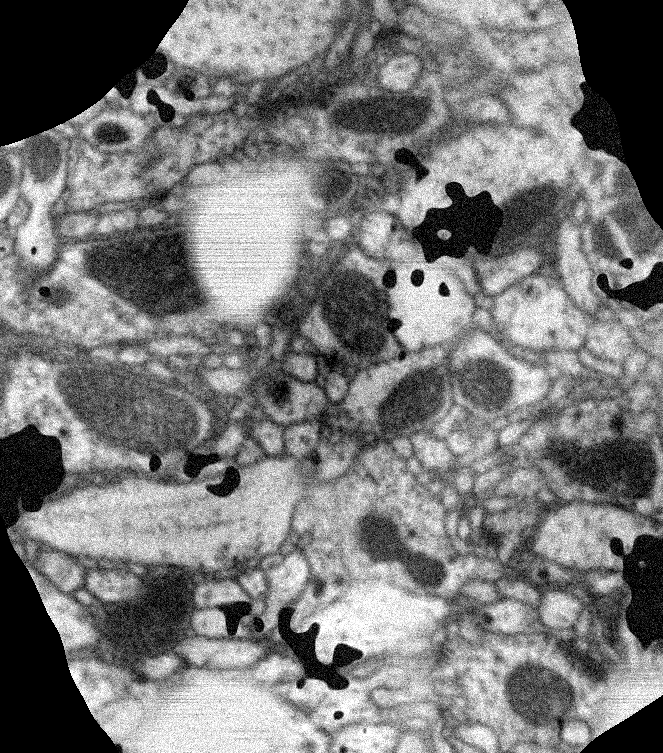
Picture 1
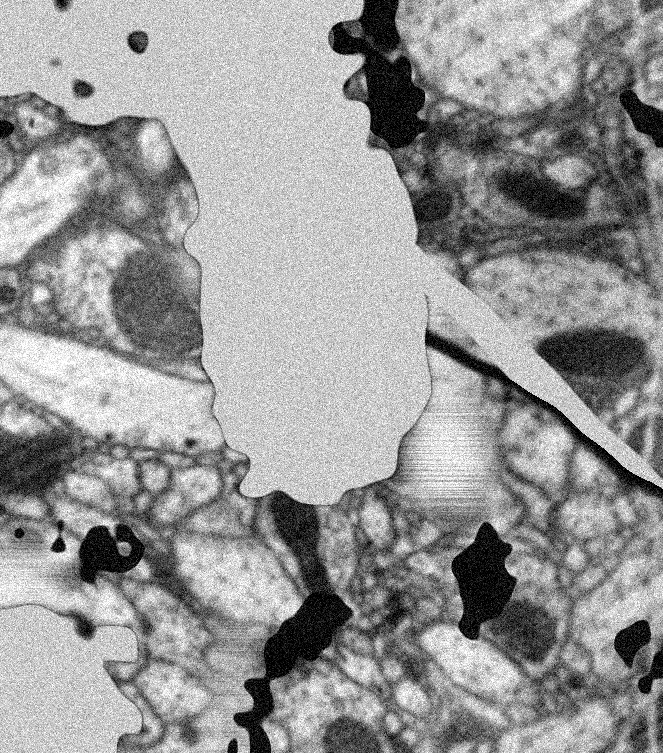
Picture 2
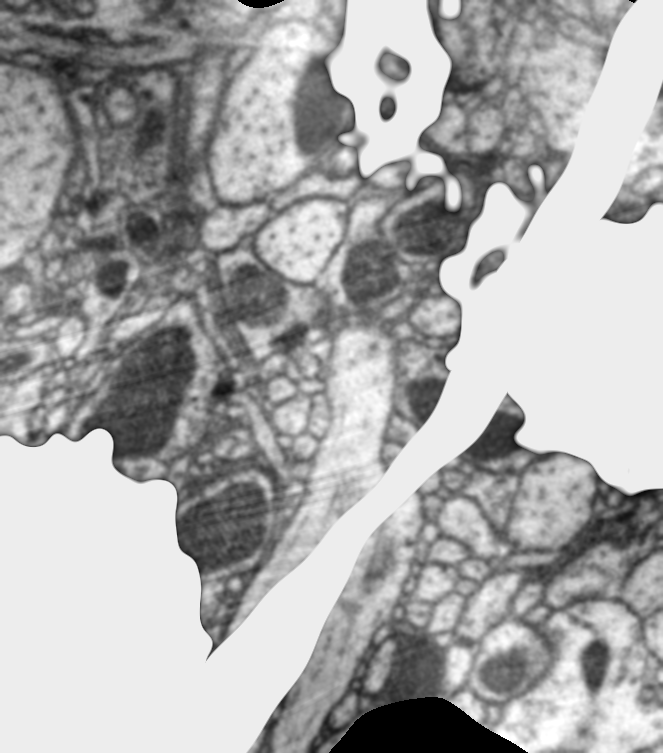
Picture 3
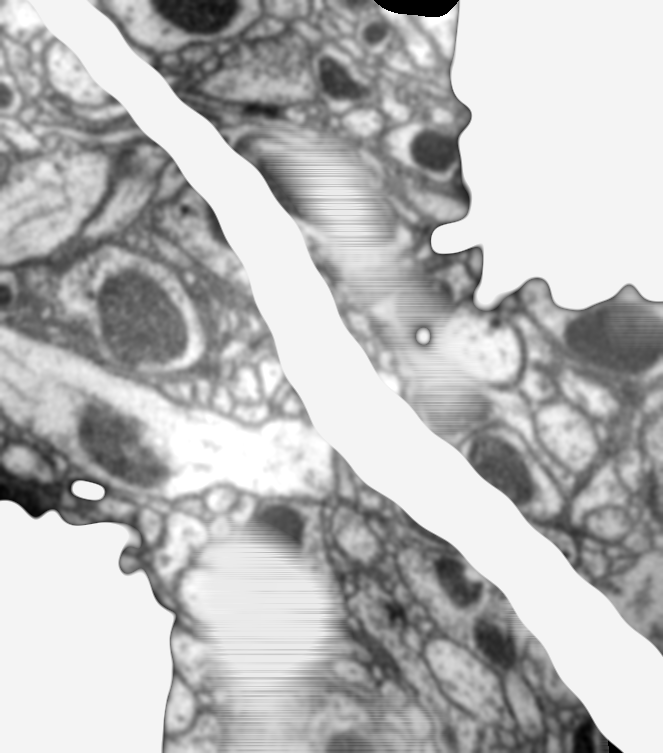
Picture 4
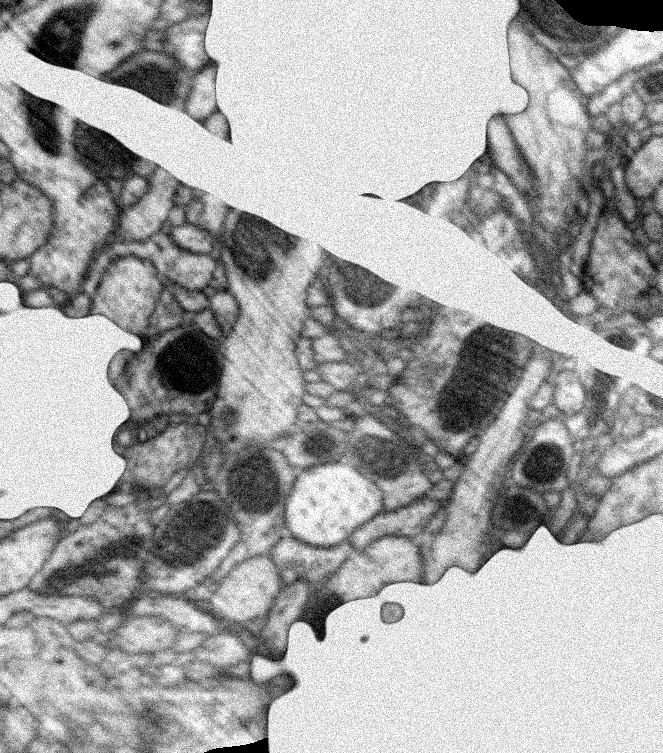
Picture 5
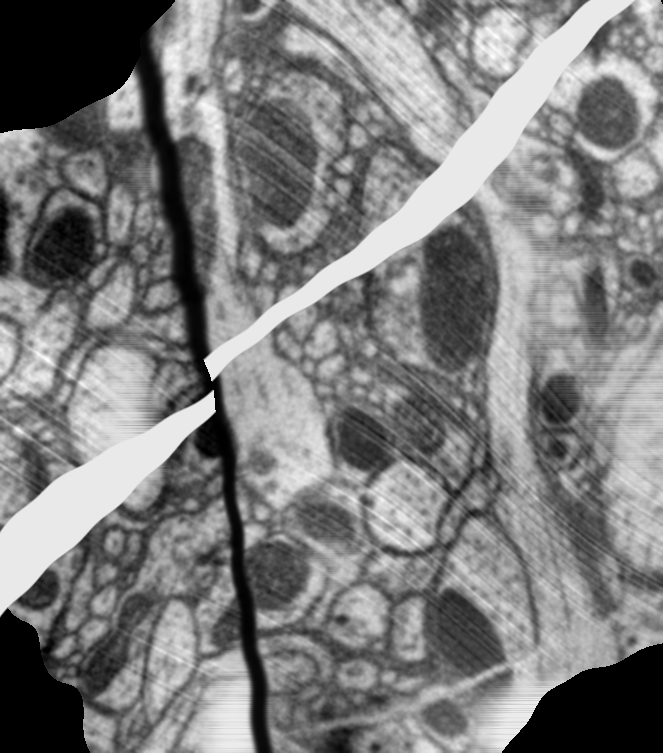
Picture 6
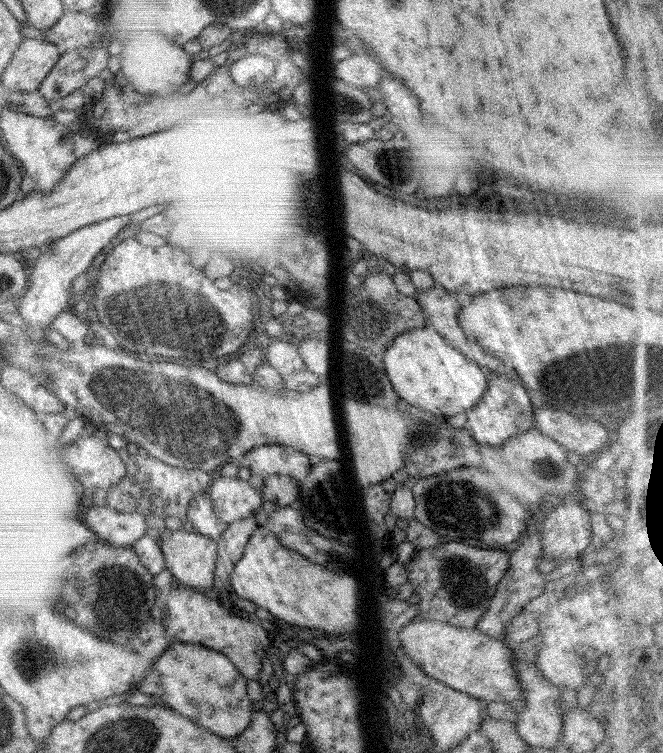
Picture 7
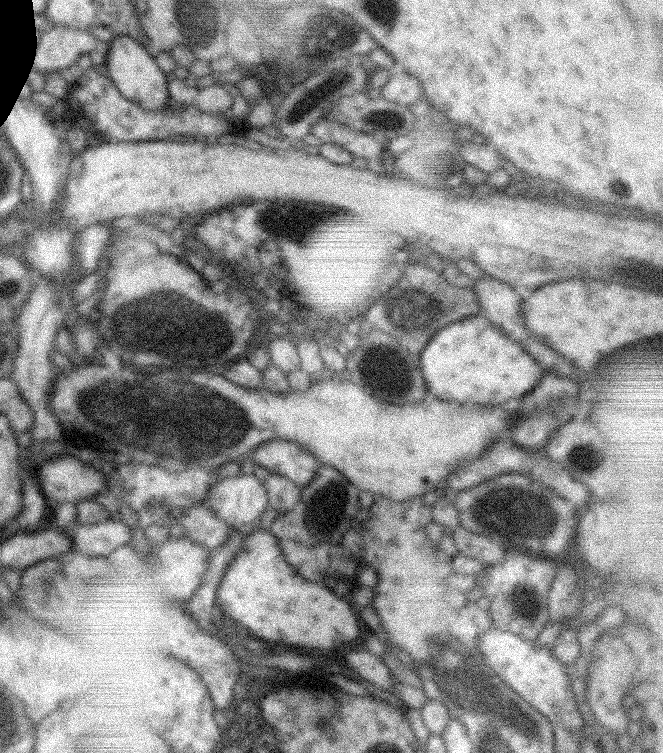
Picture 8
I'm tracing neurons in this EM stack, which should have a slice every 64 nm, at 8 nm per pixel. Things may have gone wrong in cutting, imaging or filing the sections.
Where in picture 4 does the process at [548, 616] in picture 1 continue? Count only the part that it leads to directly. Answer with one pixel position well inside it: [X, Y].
[420, 725]

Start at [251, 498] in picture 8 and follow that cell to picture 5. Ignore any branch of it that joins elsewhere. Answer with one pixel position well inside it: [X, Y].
[193, 271]

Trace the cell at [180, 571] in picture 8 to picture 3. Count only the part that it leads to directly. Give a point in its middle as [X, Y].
[490, 601]

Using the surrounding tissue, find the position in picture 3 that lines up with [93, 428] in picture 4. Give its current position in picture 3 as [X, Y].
[359, 597]

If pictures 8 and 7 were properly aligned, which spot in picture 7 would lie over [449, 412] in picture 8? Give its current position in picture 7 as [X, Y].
[414, 411]

